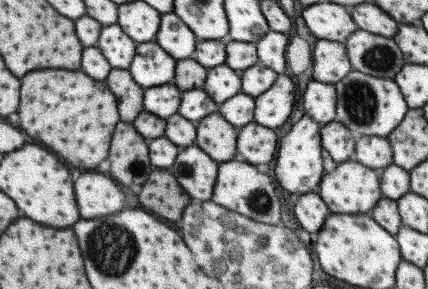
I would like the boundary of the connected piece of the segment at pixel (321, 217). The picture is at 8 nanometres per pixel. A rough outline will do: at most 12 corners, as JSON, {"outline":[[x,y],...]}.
{"outline":[[315,193],[299,195],[293,217],[309,233],[330,211]]}

